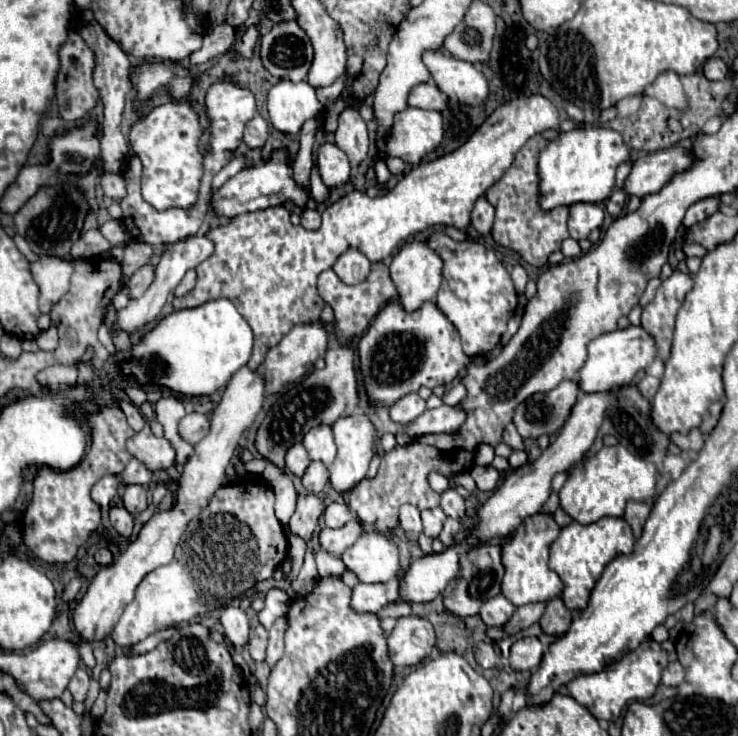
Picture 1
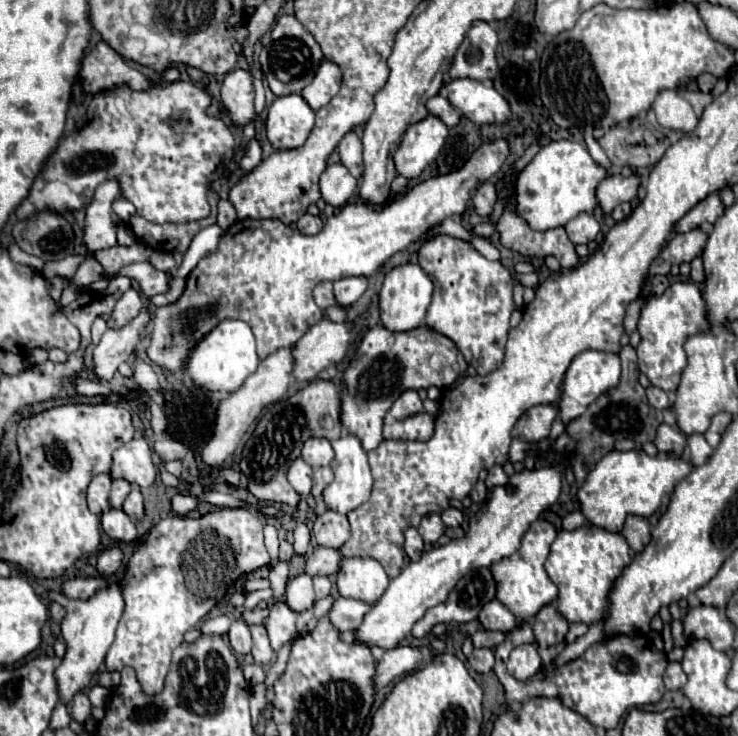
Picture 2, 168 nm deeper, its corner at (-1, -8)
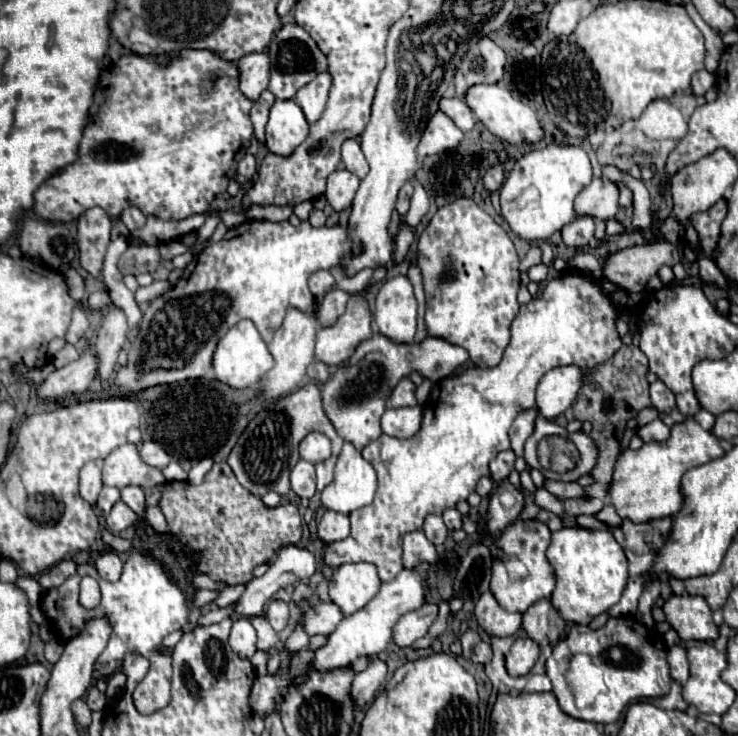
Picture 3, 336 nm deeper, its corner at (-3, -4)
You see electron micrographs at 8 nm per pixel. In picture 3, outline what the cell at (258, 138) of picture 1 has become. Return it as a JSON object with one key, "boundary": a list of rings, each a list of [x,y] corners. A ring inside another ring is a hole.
{"boundary":[[[247,154],[239,162],[239,168],[237,168],[237,182],[239,182],[239,186],[243,186],[245,182],[249,182],[255,176],[255,168],[257,168],[257,164],[255,164],[253,154]]]}

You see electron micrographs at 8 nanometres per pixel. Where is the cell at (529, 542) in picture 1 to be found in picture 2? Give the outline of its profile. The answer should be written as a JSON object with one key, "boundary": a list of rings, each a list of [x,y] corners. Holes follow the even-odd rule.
{"boundary":[[[537,520],[525,532],[519,550],[515,554],[511,554],[509,558],[503,558],[501,562],[491,566],[493,578],[497,582],[497,600],[501,604],[505,604],[519,620],[533,618],[537,614],[537,610],[541,610],[541,606],[547,606],[557,598],[559,590],[545,572],[545,560],[549,556],[549,548],[551,548],[555,536],[557,536],[557,528],[551,522]]]}

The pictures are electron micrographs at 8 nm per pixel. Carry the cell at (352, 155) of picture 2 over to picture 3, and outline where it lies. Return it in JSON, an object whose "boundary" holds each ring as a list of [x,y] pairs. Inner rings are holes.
{"boundary":[[[345,140],[343,144],[343,164],[349,172],[353,172],[355,176],[359,178],[365,178],[365,174],[369,172],[369,166],[367,166],[367,160],[361,152],[361,146],[357,140]]]}

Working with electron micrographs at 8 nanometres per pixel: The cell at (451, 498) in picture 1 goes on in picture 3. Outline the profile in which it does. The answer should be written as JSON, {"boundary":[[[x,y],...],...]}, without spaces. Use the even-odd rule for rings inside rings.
{"boundary":[[[455,508],[445,510],[445,512],[443,512],[443,520],[445,520],[445,526],[449,528],[449,532],[461,528],[461,514],[459,514]]]}

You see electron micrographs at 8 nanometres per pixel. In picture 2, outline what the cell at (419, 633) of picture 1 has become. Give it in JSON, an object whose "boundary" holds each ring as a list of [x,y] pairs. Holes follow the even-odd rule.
{"boundary":[[[395,646],[391,650],[385,650],[383,658],[377,664],[375,686],[381,688],[391,684],[395,678],[401,678],[413,672],[415,668],[419,668],[421,662],[423,662],[423,654],[421,648],[417,646]]]}

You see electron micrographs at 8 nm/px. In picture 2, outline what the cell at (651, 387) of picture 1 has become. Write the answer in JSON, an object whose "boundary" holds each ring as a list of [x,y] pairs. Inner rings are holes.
{"boundary":[[[649,386],[649,388],[647,388],[647,400],[649,400],[649,404],[651,404],[653,408],[657,408],[657,410],[663,410],[663,408],[669,408],[669,406],[671,406],[669,394],[663,392],[663,390],[657,388],[657,386]]]}

